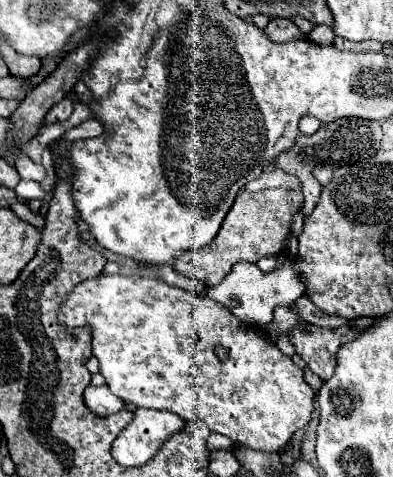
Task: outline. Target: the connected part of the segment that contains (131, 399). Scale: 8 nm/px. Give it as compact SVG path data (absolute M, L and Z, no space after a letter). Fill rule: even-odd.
M100 273L100 277L86 279L74 287L66 299L66 307L62 307L60 321L66 327L92 329L92 355L100 363L100 375L124 403L170 411L186 423L202 419L210 431L230 437L236 445L274 453L286 449L294 433L310 421L314 391L306 385L304 371L264 331L244 325L210 297L192 295L160 279ZM222 349L226 355L218 355Z

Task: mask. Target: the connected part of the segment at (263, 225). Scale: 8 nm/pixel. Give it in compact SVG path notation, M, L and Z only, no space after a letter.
M264 189L258 193L240 191L232 209L228 211L222 229L216 239L202 249L188 251L174 261L174 269L184 277L192 277L206 287L216 287L238 261L256 263L262 257L276 257L286 247L286 239L292 229L296 209L302 209L304 195L298 191L298 205L290 191L286 189Z

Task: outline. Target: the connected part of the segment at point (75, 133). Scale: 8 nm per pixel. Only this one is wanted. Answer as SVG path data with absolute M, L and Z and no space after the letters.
M89 119L66 131L62 135L62 138L73 142L75 140L97 137L101 135L103 131L103 126L99 121L96 119Z

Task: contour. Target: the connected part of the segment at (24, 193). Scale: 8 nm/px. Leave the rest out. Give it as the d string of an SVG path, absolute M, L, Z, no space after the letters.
M20 181L14 189L14 193L22 199L40 199L40 201L46 201L46 193L42 191L42 187L34 181Z

